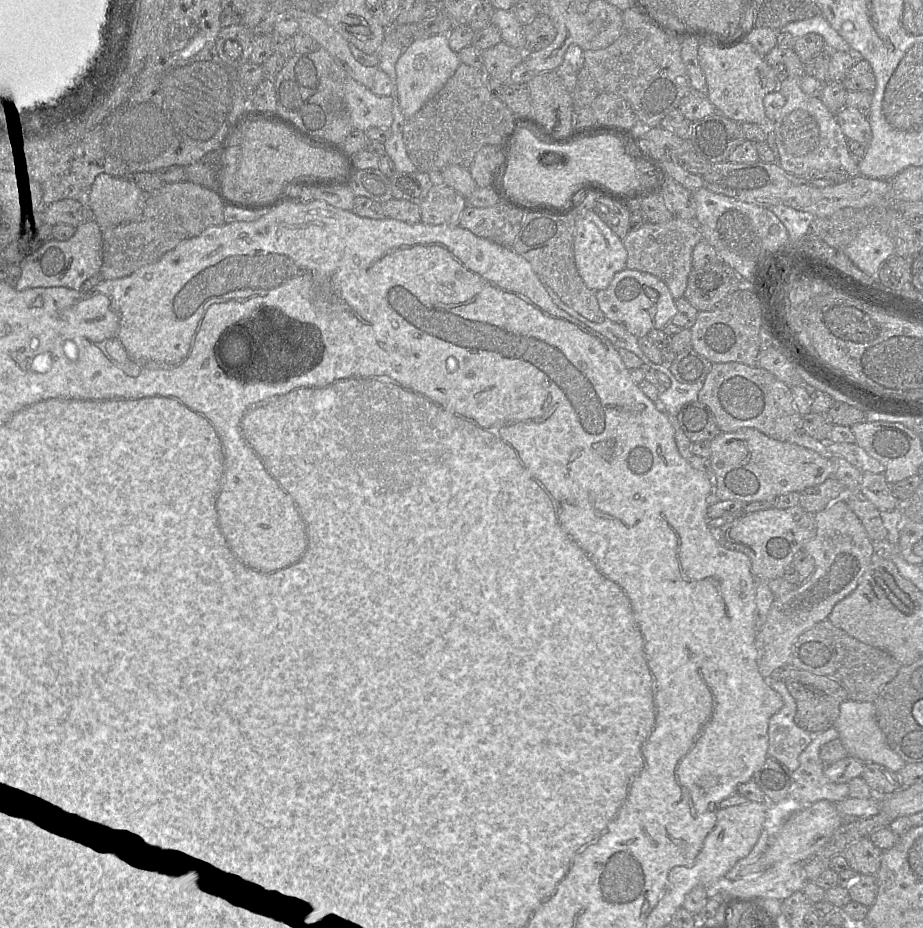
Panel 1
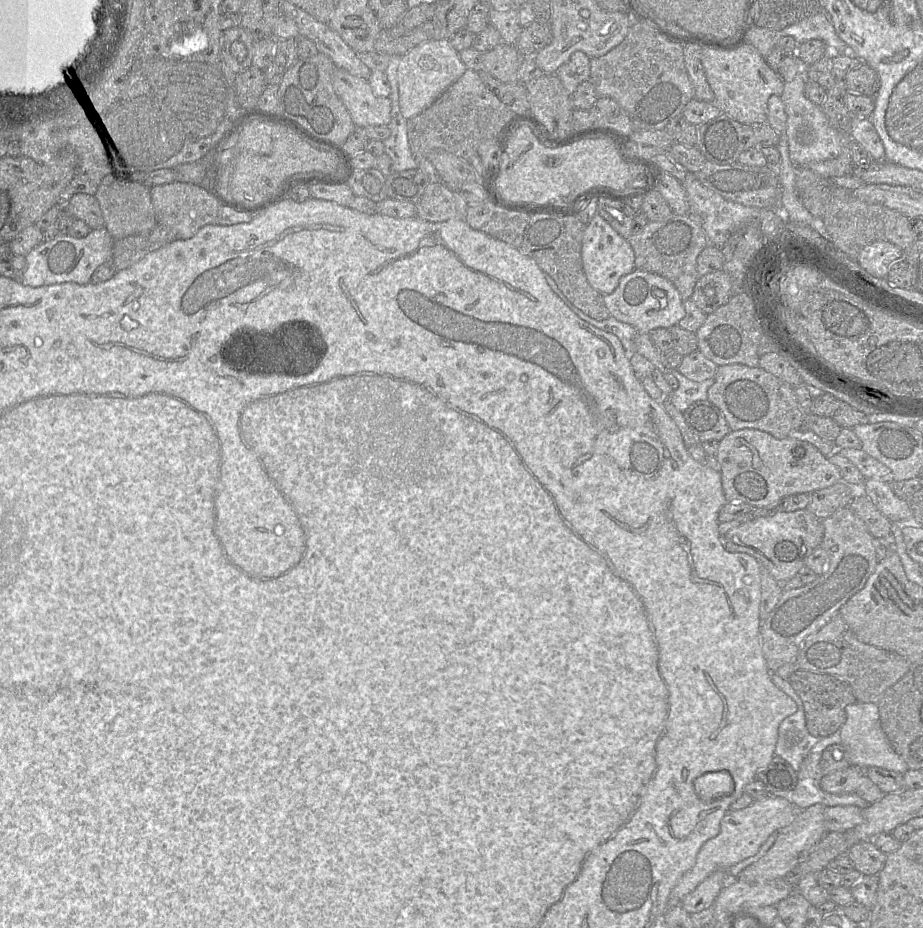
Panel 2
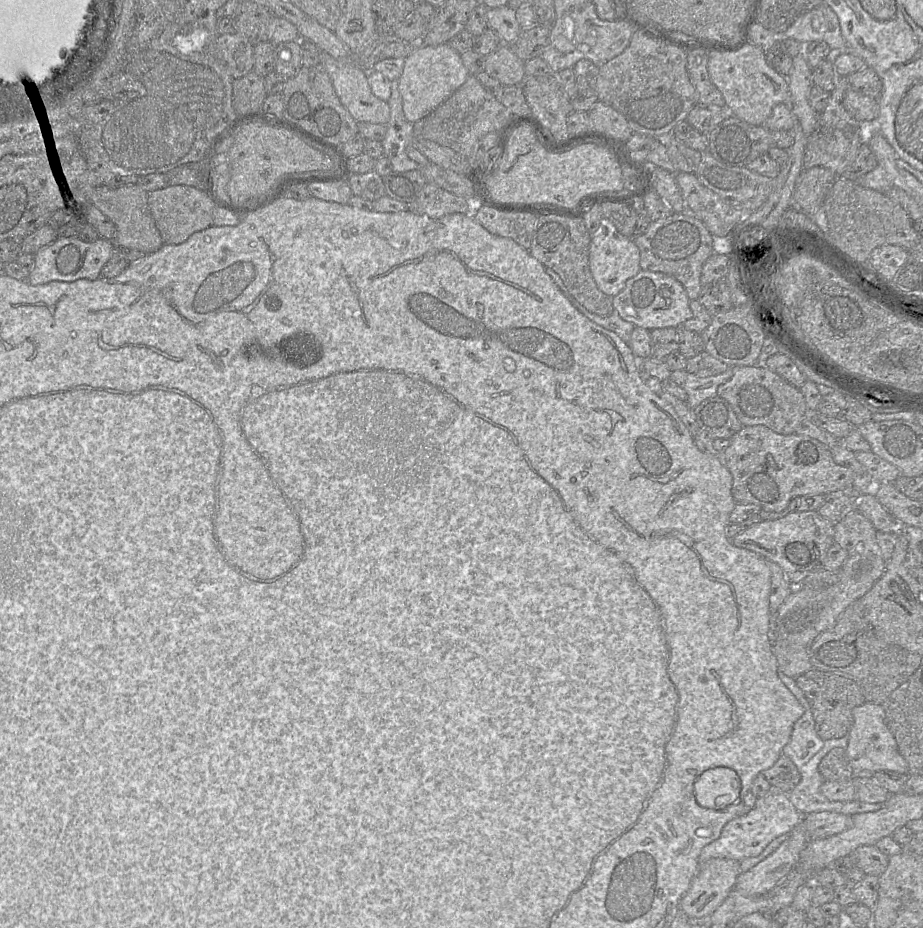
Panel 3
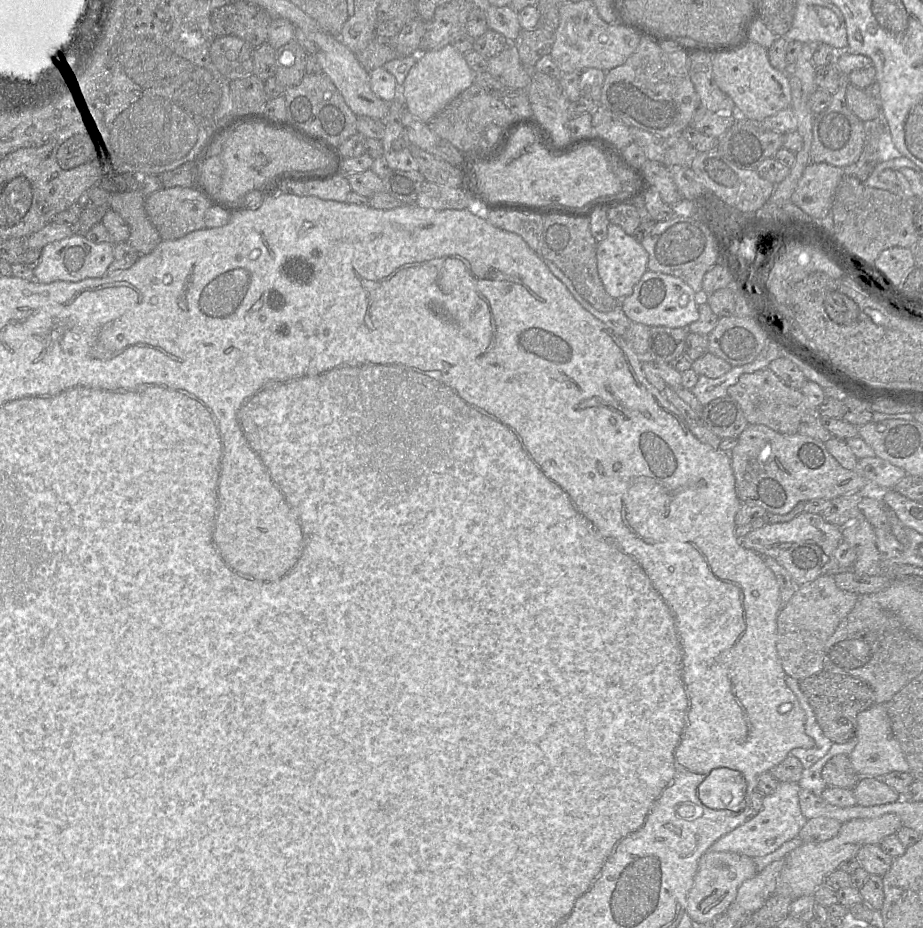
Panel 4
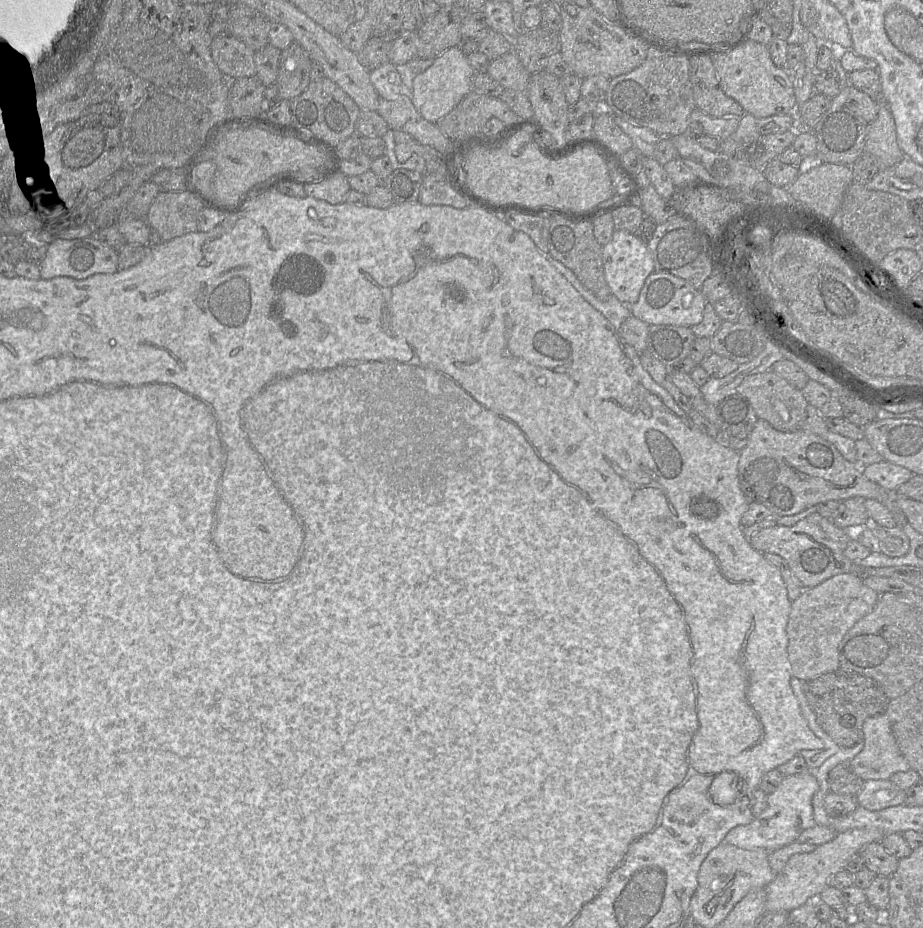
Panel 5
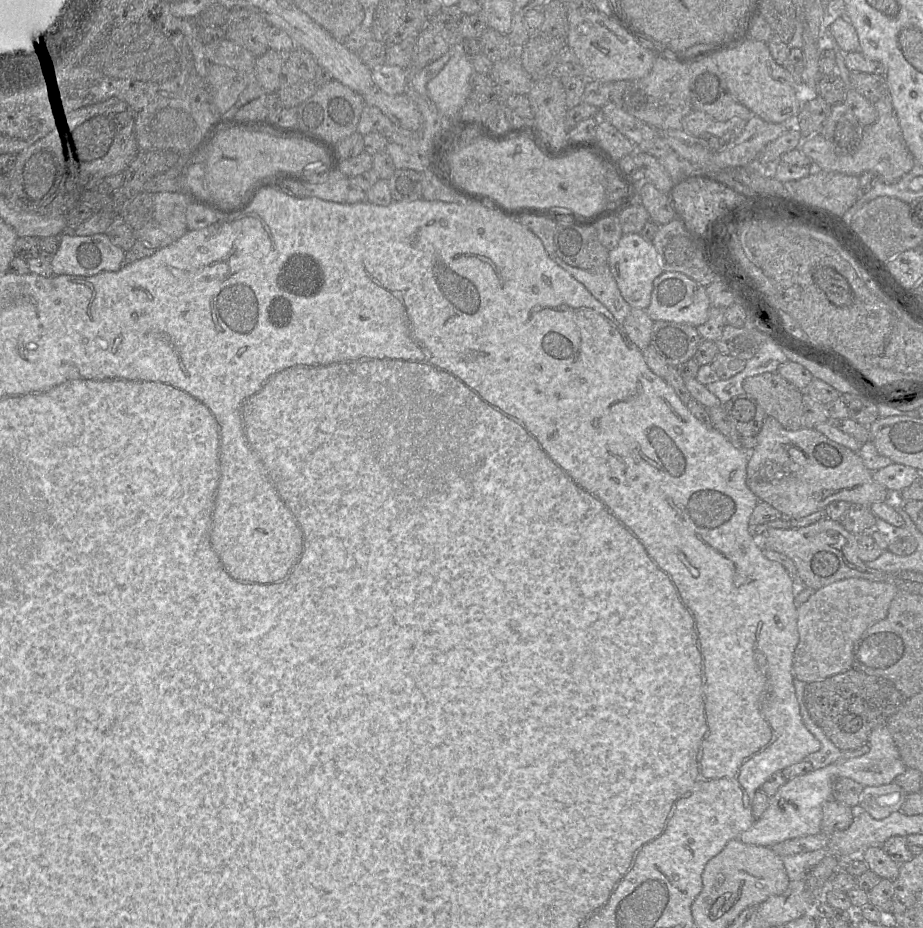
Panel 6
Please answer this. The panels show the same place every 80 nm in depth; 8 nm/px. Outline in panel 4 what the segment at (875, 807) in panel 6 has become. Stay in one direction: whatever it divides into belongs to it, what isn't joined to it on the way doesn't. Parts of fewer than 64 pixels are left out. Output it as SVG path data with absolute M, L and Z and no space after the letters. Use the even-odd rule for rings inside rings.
M861 776L853 792L857 804L861 806L883 805L902 799L901 794L889 787L879 777Z

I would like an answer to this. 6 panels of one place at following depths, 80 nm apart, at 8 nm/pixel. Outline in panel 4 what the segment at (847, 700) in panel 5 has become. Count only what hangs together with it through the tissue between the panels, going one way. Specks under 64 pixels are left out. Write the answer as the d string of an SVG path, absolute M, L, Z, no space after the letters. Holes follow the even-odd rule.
M821 671L799 681L823 734L833 743L846 743L856 736L857 716L875 704L874 693L863 680L847 674Z

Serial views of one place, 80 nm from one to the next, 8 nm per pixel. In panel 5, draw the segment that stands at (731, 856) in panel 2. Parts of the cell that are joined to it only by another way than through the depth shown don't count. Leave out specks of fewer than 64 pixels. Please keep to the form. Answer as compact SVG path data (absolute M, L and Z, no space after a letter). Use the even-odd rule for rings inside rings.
M810 771L783 778L776 790L767 795L763 812L749 824L731 829L721 843L746 850L764 849L770 853L796 841L801 832L816 825L812 798L817 790L818 782Z

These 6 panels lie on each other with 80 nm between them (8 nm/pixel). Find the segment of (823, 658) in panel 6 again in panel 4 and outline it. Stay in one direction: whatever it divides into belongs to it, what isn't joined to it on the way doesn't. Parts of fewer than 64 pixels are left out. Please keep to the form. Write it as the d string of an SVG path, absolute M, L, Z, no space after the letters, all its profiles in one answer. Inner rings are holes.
M822 575L797 588L777 617L776 649L783 670L798 681L823 671L824 647L839 623L855 607L859 595L837 587L834 575Z

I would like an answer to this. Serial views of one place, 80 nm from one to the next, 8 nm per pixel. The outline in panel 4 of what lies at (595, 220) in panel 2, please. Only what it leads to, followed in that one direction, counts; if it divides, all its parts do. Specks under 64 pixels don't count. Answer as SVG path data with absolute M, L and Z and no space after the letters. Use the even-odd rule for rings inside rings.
M610 223L604 240L597 244L597 270L607 293L617 300L629 296L634 286L648 270L648 253L635 236Z

